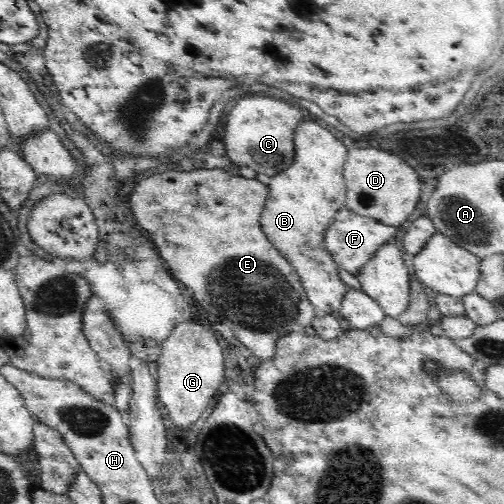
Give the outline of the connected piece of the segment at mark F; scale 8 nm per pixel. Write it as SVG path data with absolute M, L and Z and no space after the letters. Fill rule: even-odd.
M342 207L337 213L335 222L326 231L325 247L331 252L334 262L340 269L357 275L359 270L377 253L377 250L396 236L398 226L388 226L369 217L361 216Z

